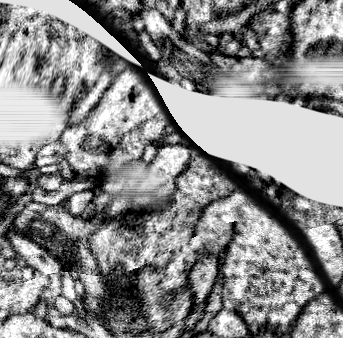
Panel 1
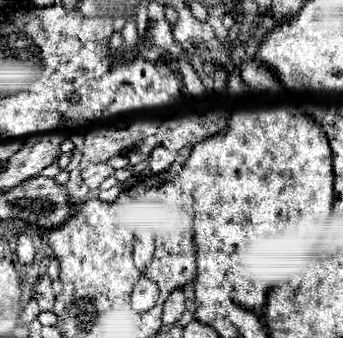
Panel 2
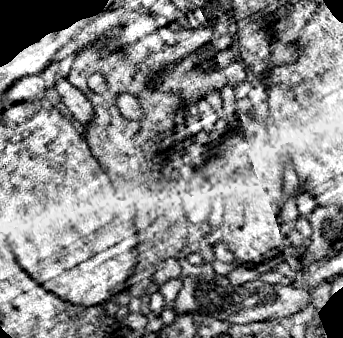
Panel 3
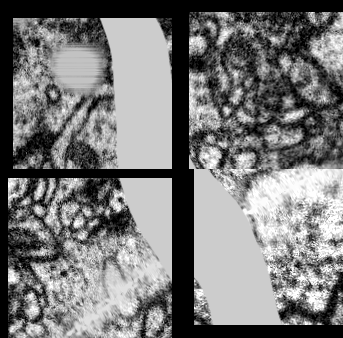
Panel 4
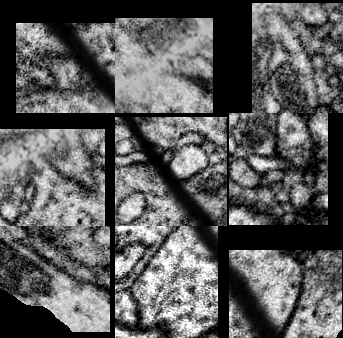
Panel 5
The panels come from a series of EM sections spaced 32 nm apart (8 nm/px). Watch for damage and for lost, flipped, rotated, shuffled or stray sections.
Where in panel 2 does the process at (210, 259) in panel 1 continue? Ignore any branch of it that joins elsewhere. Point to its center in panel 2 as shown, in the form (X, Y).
(173, 311)

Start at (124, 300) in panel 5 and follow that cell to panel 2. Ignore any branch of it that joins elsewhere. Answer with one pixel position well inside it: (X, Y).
(196, 334)

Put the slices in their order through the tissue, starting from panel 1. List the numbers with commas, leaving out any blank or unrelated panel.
1, 3, 5, 4, 2

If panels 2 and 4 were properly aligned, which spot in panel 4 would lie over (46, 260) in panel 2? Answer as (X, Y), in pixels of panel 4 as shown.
(32, 281)

